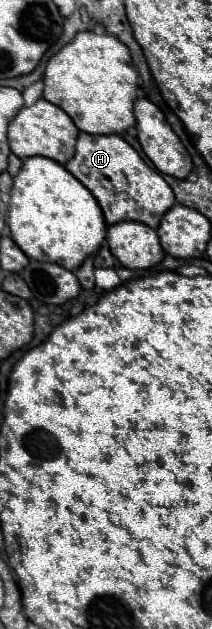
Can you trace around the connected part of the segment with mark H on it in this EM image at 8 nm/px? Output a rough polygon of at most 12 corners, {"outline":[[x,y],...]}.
{"outline":[[79,133],[65,165],[107,225],[153,229],[175,205],[119,135]]}

